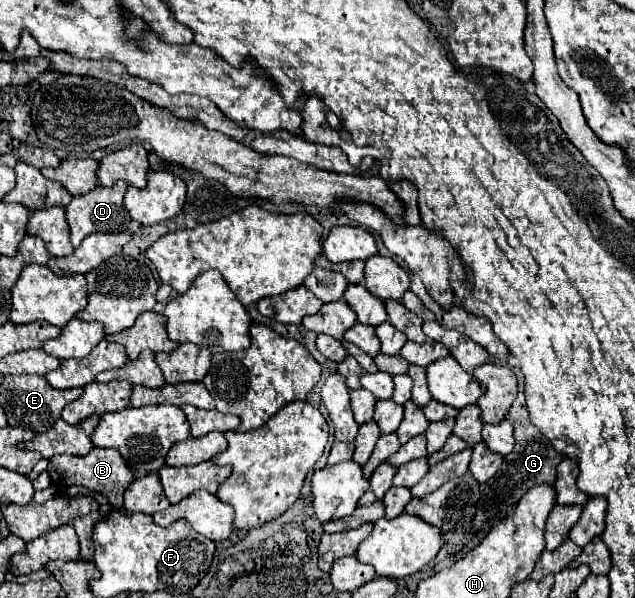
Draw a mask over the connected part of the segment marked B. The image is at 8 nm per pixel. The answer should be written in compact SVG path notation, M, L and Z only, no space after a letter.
M93 448L85 456L53 456L49 460L49 474L53 482L65 484L65 486L85 486L91 492L97 492L109 500L111 508L123 508L123 494L127 486L133 482L133 472L129 470L127 462L123 462L123 456L117 450L103 450Z

